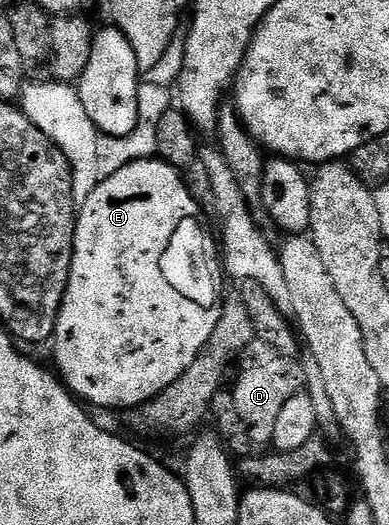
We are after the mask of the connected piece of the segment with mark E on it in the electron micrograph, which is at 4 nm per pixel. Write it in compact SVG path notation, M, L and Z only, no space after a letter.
M162 158L137 160L117 170L112 176L100 179L87 200L78 209L71 277L67 283L67 293L59 311L53 337L56 364L54 367L64 385L80 401L86 402L88 405L96 404L99 408L130 410L153 399L165 390L165 386L177 382L177 378L181 378L181 374L185 374L185 370L189 370L189 366L199 357L199 352L209 342L209 338L217 326L221 295L219 296L219 288L215 285L215 276L211 273L210 266L207 265L207 255L210 254L211 248L213 252L213 236L212 233L211 236L207 233L207 228L203 225L202 218L199 217L199 204L191 197L191 192L186 186L188 187L184 177L176 172L175 168L166 160Z

